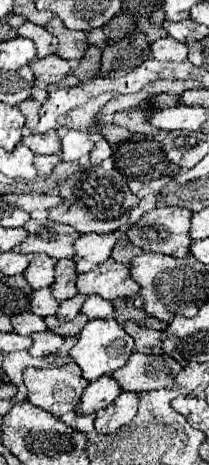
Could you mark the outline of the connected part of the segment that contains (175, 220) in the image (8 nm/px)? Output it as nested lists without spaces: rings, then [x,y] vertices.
[[[154,208],[142,214],[136,224],[128,226],[126,238],[144,252],[184,258],[192,242],[188,236],[190,218],[192,212],[186,208]]]

